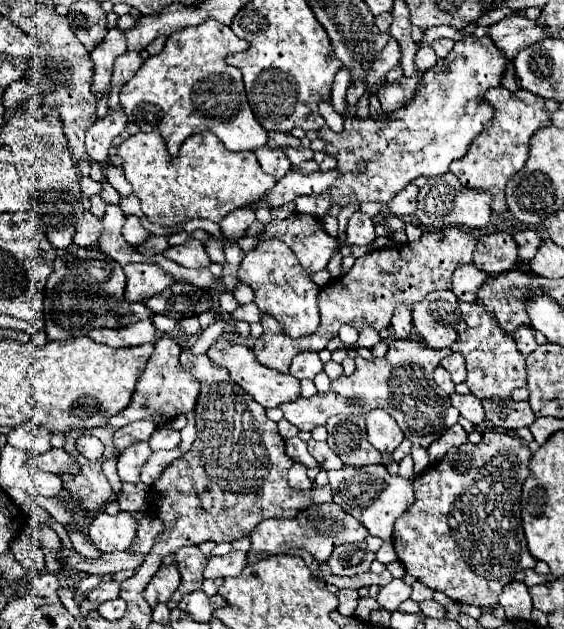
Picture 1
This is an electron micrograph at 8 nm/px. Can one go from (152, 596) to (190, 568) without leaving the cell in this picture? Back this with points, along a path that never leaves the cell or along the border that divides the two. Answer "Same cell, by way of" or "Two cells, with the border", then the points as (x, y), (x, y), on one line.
Two cells, with the border (167, 603), (169, 602), (172, 594), (181, 585), (181, 573), (179, 572), (179, 569), (176, 566)

